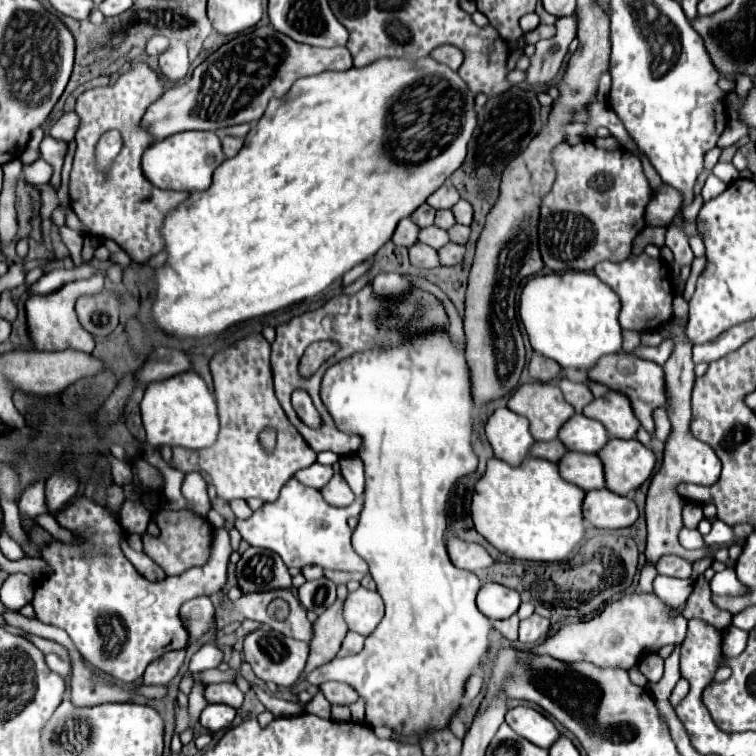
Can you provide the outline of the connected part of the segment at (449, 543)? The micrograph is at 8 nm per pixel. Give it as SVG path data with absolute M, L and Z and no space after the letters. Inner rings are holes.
M448 538L446 540L446 548L448 548L448 556L450 556L452 564L462 568L462 570L474 572L474 570L488 568L488 566L494 564L490 554L482 546L464 542L460 538Z

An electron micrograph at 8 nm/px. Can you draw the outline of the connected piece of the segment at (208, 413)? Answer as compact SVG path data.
M180 372L168 380L152 382L140 402L142 424L146 430L146 440L152 446L182 446L190 450L208 448L218 436L218 412L216 400L208 392L204 380L196 372Z

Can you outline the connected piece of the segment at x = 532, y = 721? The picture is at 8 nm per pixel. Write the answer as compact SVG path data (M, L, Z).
M516 706L510 708L506 714L506 724L522 738L530 740L532 744L540 746L540 748L550 748L556 738L560 736L556 726L542 716L538 710L530 708L530 706Z

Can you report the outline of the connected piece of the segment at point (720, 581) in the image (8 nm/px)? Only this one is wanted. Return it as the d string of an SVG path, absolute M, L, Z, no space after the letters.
M726 568L722 572L716 572L714 578L710 580L710 588L714 594L732 594L732 596L742 594L742 590L744 590L736 578L734 568Z

